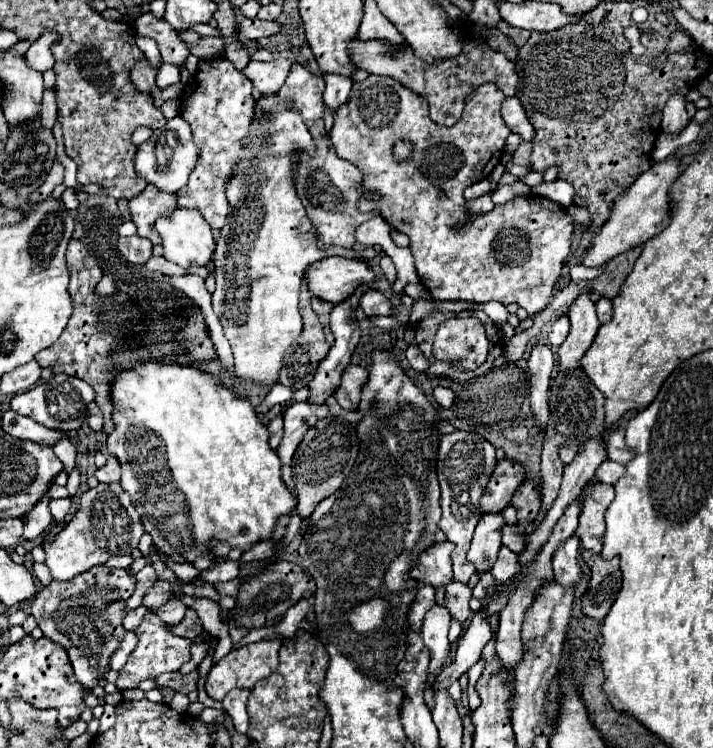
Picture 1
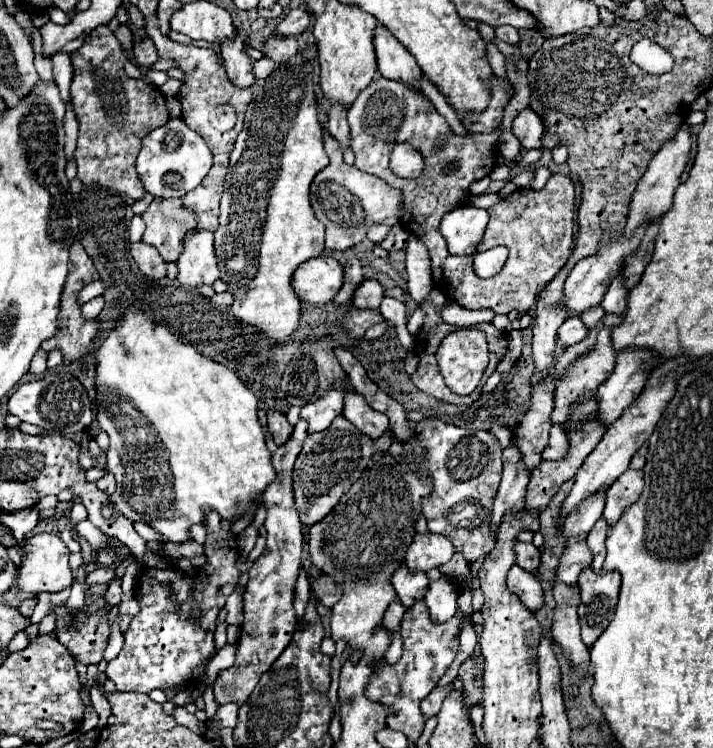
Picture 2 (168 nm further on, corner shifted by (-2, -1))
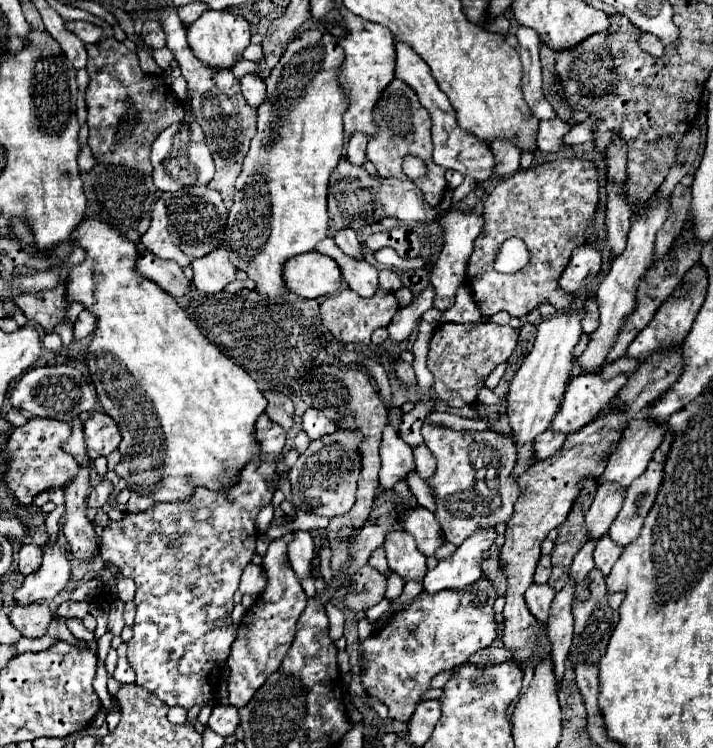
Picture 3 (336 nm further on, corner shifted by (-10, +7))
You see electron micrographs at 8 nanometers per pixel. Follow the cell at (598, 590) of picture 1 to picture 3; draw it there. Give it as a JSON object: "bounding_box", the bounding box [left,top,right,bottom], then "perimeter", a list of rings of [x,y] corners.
{"bounding_box":[568,569,624,665],"perimeter":[[[592,569],[588,573],[588,587],[592,591],[592,597],[584,603],[574,601],[572,605],[572,613],[574,613],[574,639],[572,639],[572,647],[570,647],[570,655],[568,659],[572,663],[576,661],[592,661],[598,665],[600,655],[604,655],[604,649],[608,645],[608,639],[618,623],[618,607],[624,599],[624,591],[612,593],[606,587],[606,577],[600,573],[600,569]]]}

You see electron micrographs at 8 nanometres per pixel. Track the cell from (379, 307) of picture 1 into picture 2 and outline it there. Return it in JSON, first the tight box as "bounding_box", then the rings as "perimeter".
{"bounding_box":[352,279,384,309],"perimeter":[[[364,279],[352,297],[352,305],[360,309],[378,309],[384,297],[384,287],[376,279]]]}

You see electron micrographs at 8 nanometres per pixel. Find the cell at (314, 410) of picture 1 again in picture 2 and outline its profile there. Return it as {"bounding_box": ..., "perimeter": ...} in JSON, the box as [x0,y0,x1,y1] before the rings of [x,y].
{"bounding_box":[214,421,306,705],"perimeter":[[[298,421],[294,427],[292,437],[288,443],[280,445],[276,453],[272,455],[272,467],[276,471],[276,481],[268,485],[264,491],[264,505],[268,507],[266,515],[266,549],[264,553],[254,561],[252,569],[248,571],[248,585],[244,591],[244,621],[240,625],[240,639],[236,643],[236,661],[232,667],[220,671],[216,683],[214,683],[214,697],[218,705],[236,703],[242,705],[252,689],[258,685],[260,675],[270,669],[270,665],[280,657],[280,653],[288,647],[292,641],[292,635],[296,631],[298,615],[294,611],[294,583],[300,569],[300,557],[302,557],[302,523],[294,509],[294,495],[292,495],[292,467],[294,461],[302,449],[302,443],[306,439],[306,421]]]}

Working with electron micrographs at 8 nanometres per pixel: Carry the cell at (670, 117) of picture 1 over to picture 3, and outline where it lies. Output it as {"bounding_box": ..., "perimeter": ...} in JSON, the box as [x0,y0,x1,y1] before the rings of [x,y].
{"bounding_box":[578,191,672,371],"perimeter":[[[656,191],[654,201],[650,201],[644,215],[634,217],[624,253],[612,261],[612,269],[608,271],[606,279],[600,283],[600,287],[596,291],[596,301],[600,307],[600,327],[590,335],[592,341],[590,341],[588,349],[578,357],[578,363],[584,371],[596,371],[596,367],[602,365],[604,353],[608,353],[608,345],[612,345],[616,333],[620,331],[620,321],[624,321],[624,317],[628,317],[628,313],[632,313],[636,285],[638,285],[640,277],[644,277],[644,273],[648,271],[652,257],[654,257],[654,235],[662,227],[662,223],[668,219],[670,213],[672,213],[670,197],[664,197],[660,191]]]}

